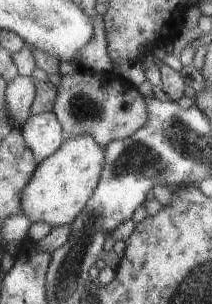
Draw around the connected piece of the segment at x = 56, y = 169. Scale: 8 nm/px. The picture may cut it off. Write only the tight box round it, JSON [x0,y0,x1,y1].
[23,136,107,228]

